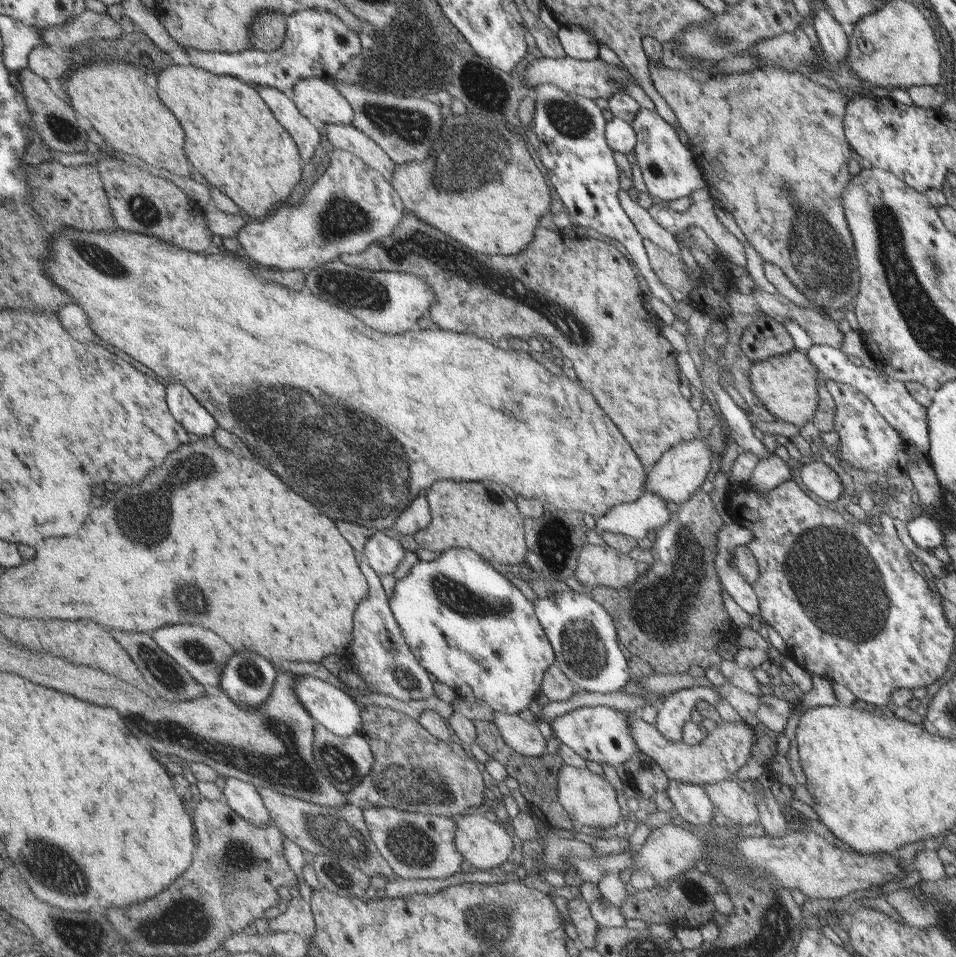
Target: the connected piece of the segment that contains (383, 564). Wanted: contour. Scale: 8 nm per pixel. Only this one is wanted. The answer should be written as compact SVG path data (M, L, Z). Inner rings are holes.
M377 531L365 541L361 552L367 564L381 576L393 573L403 558L403 550L397 540Z

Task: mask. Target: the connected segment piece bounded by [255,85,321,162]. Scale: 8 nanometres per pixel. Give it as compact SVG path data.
M257 85L255 88L271 106L275 116L279 116L279 122L294 136L305 162L312 162L313 154L317 152L317 146L321 142L321 130L315 128L299 110L291 93L269 85Z

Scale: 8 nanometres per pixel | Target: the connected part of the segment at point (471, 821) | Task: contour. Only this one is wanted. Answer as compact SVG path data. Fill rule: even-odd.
M482 813L461 815L455 821L455 848L473 870L487 870L507 861L511 854L511 838Z

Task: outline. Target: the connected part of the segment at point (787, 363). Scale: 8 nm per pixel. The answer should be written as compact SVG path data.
M794 348L786 355L774 356L751 364L747 377L750 390L758 398L758 403L773 416L774 420L777 418L801 428L807 420L811 420L817 408L815 376L817 371L810 363L806 352Z

